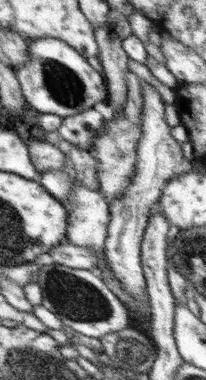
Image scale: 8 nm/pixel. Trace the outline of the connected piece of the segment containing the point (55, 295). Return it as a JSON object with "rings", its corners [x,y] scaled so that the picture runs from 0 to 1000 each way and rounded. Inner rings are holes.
{"rings":[[[252,692],[184,705],[180,721],[209,784],[199,805],[282,832],[301,853],[340,858],[408,884],[476,892],[495,882],[621,861],[631,832],[612,805],[471,718]]]}

